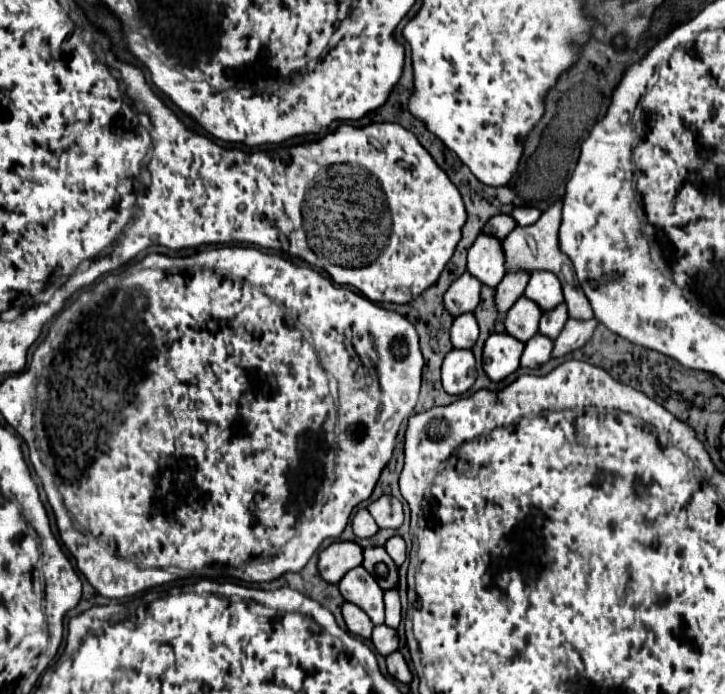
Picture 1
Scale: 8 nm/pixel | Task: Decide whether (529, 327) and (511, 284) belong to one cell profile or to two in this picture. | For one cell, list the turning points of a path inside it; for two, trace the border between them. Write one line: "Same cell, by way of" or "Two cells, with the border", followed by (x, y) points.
Two cells, with the border (502, 319), (510, 311), (510, 308), (514, 305), (514, 302), (516, 302), (516, 300), (518, 300), (520, 296), (524, 295)

